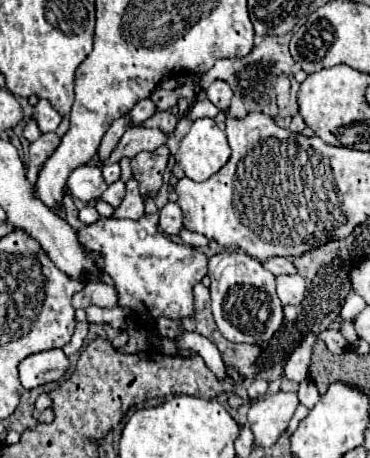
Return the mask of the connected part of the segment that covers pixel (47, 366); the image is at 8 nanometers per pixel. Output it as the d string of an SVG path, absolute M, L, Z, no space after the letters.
M48 349L26 357L18 365L20 383L24 389L34 389L38 385L58 381L68 369L68 357L62 349Z

